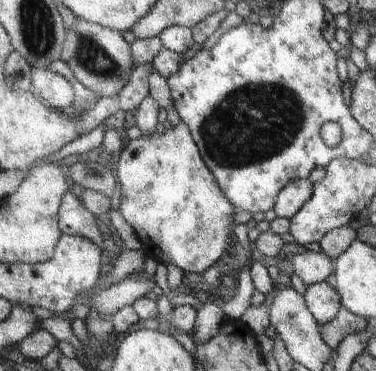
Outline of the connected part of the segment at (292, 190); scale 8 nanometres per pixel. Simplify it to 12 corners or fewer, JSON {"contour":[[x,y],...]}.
{"contour":[[302,178],[289,183],[278,198],[280,218],[298,215],[315,192]]}

